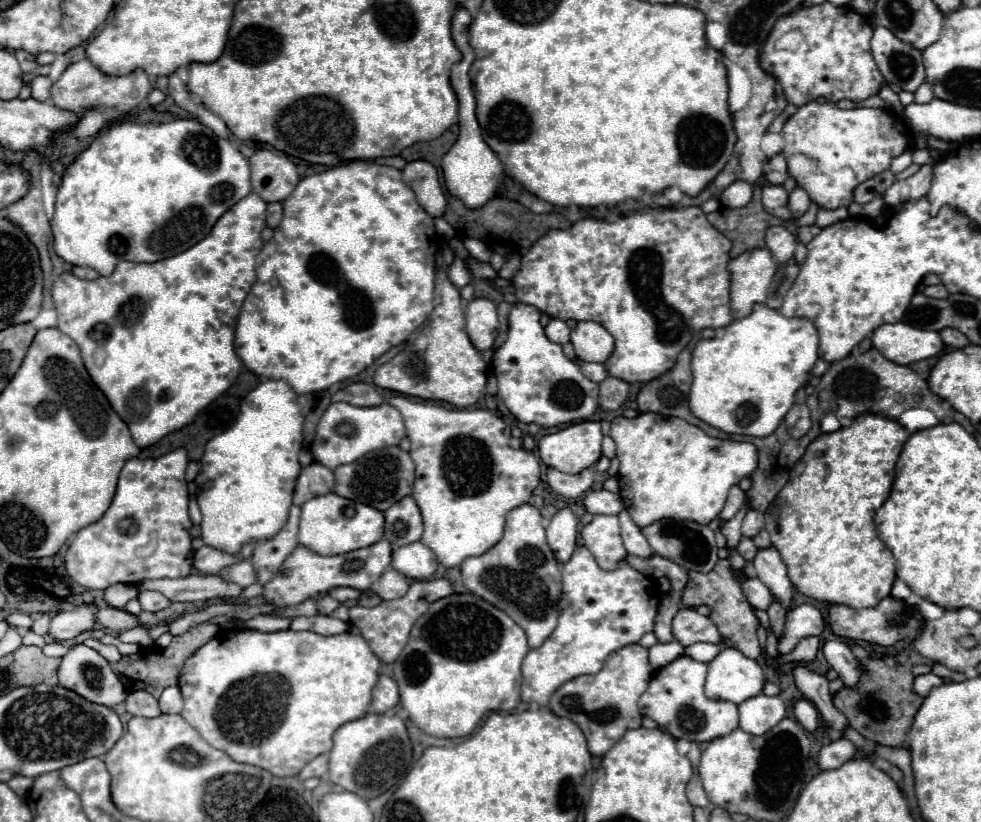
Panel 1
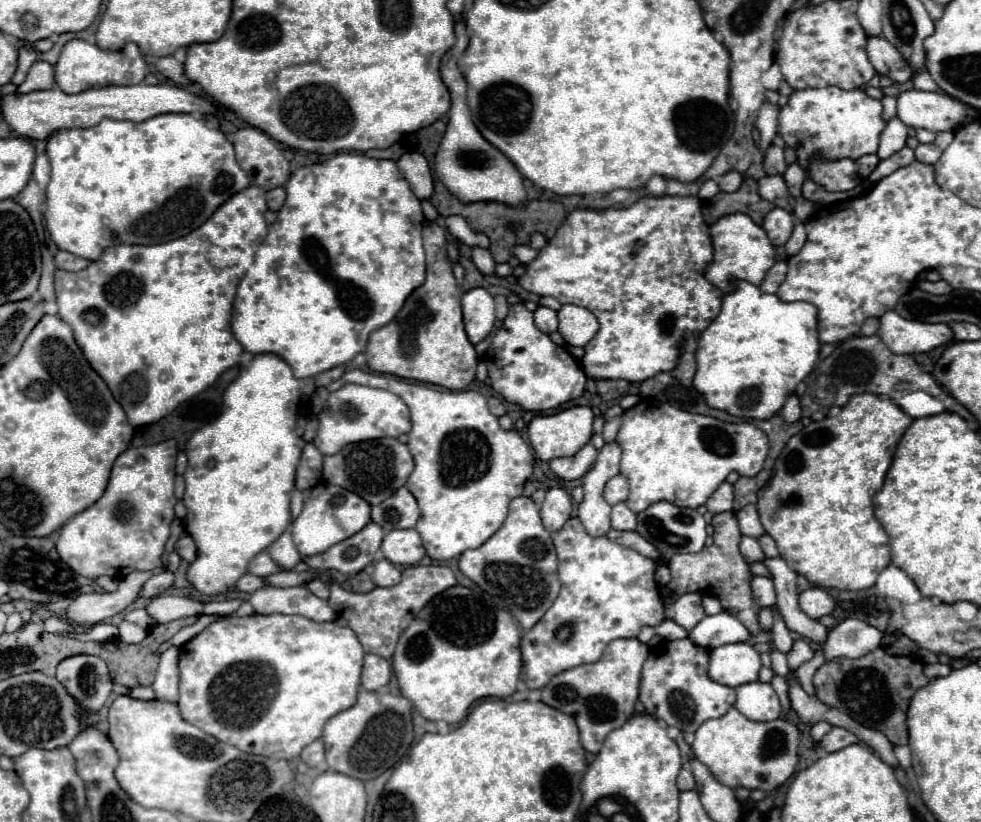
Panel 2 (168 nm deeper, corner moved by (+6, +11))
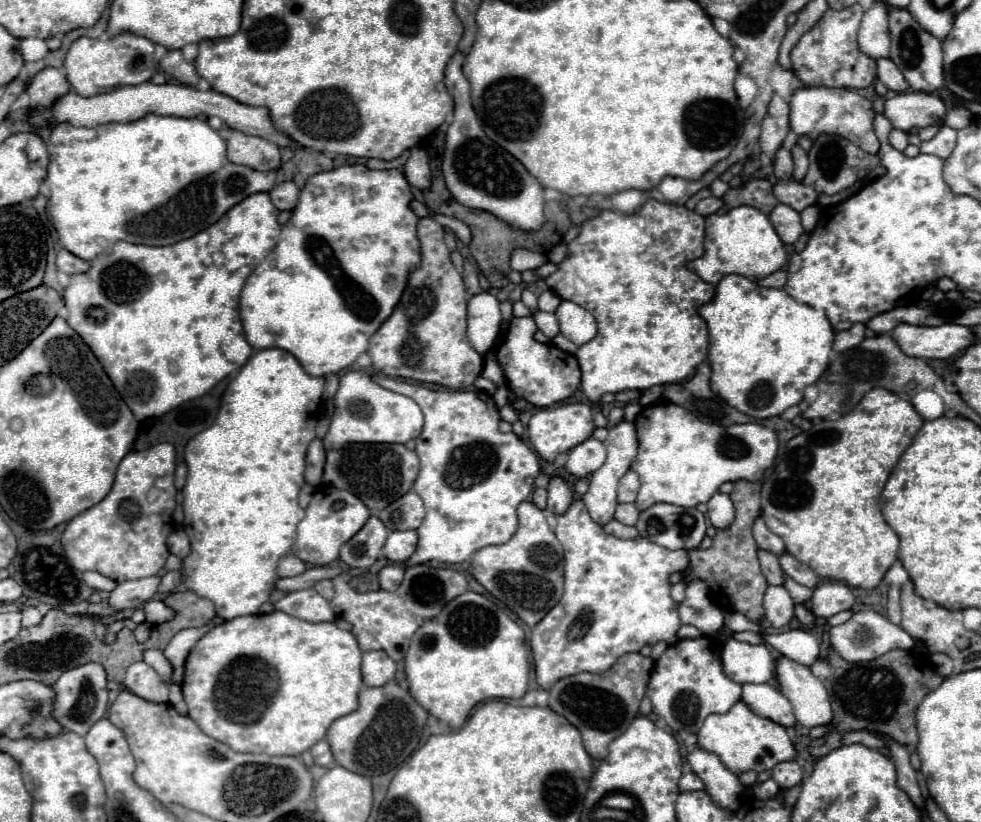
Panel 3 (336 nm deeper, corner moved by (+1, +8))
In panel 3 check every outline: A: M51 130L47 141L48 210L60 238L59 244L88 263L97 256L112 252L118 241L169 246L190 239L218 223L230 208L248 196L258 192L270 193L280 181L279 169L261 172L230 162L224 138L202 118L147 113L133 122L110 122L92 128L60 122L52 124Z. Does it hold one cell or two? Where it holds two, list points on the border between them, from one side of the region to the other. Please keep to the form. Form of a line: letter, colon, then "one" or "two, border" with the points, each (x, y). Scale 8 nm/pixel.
A: one

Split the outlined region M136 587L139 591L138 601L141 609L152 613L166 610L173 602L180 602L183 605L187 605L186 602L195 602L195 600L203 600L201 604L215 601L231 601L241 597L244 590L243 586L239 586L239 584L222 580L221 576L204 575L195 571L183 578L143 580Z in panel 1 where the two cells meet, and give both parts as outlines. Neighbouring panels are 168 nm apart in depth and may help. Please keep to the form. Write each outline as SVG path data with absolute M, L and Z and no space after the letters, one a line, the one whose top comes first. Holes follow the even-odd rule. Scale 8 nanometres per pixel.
M193 571L183 578L148 579L139 582L136 587L140 590L161 592L168 600L180 602L195 602L203 600L201 604L215 601L231 601L244 590L243 586L222 580L218 575L204 575Z
M140 590L138 601L142 610L152 613L166 610L172 604L161 592L151 590Z

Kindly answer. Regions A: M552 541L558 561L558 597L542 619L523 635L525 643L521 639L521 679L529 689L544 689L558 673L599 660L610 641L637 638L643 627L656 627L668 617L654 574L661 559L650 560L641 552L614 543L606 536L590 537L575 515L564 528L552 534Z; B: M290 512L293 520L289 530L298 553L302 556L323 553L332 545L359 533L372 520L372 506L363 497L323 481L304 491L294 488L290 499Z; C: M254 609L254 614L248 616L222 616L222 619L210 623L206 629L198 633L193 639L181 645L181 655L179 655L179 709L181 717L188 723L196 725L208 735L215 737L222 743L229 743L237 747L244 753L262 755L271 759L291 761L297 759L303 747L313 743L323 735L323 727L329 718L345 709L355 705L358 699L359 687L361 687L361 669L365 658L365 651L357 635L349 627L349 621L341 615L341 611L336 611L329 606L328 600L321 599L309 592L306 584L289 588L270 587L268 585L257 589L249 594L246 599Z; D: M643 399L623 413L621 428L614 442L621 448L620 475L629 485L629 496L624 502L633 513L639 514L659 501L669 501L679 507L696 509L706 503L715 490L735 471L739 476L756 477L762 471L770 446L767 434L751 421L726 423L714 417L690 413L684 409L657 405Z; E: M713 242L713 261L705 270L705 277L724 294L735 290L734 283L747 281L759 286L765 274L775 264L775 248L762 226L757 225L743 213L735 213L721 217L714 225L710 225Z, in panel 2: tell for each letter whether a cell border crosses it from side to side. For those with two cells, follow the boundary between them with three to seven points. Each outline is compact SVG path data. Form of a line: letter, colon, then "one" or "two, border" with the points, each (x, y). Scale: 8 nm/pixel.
A: one
B: two, border (302, 491), (303, 503), (301, 510), (293, 519)
C: two, border (335, 612), (336, 617), (333, 620), (324, 621), (316, 621), (298, 614), (254, 613)
D: one
E: one

